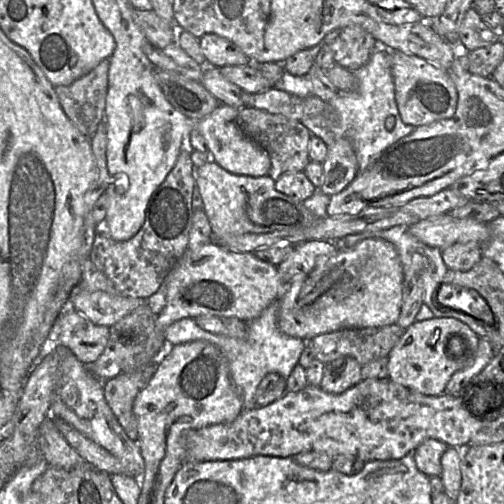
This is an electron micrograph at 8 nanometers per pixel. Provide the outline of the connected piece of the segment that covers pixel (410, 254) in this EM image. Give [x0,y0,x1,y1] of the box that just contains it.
[335,225,487,337]

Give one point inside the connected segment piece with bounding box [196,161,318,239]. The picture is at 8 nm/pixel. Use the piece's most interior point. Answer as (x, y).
(235, 204)

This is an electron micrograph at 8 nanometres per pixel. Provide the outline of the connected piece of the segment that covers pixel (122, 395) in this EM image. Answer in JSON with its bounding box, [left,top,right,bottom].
[103,363,158,441]

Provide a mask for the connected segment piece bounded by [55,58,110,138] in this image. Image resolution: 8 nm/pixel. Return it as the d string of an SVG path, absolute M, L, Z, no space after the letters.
M109 58L69 85L55 87L59 102L72 123L91 138L105 119L109 81Z

